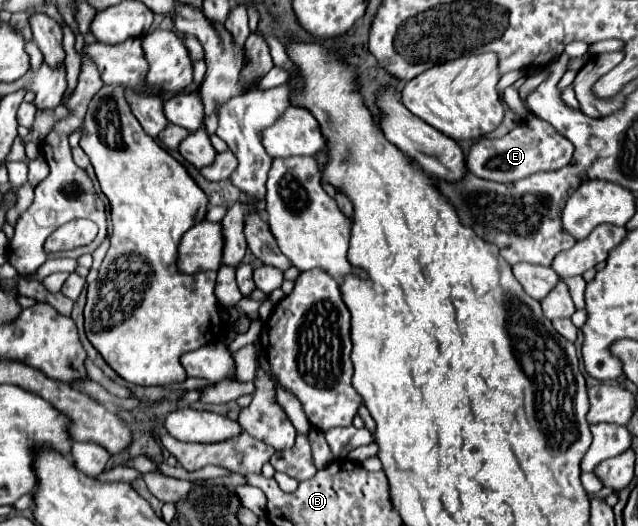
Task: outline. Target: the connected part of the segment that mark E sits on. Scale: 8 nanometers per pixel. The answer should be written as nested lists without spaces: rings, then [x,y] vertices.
[[[531,115],[529,119],[525,119],[523,123],[519,123],[515,129],[511,129],[507,135],[499,139],[475,141],[465,161],[467,161],[467,169],[473,175],[507,185],[539,171],[557,171],[571,161],[571,155],[573,155],[573,145],[563,135],[559,135],[553,125]]]

